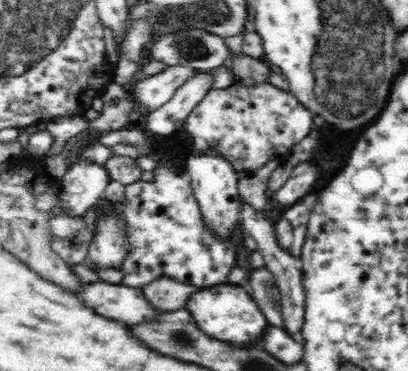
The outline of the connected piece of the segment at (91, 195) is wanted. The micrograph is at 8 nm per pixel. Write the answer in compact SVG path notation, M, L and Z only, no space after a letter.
M79 159L60 179L61 207L71 216L82 216L105 195L105 187L111 178L105 166Z

